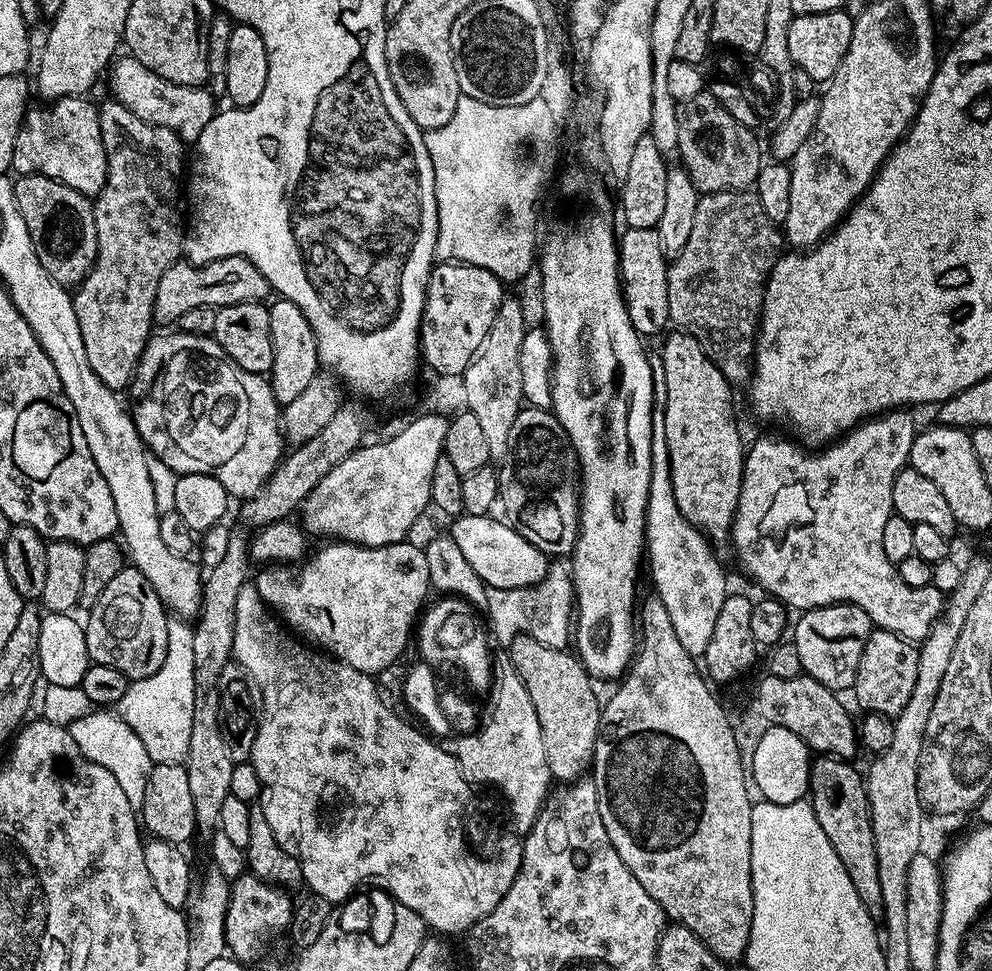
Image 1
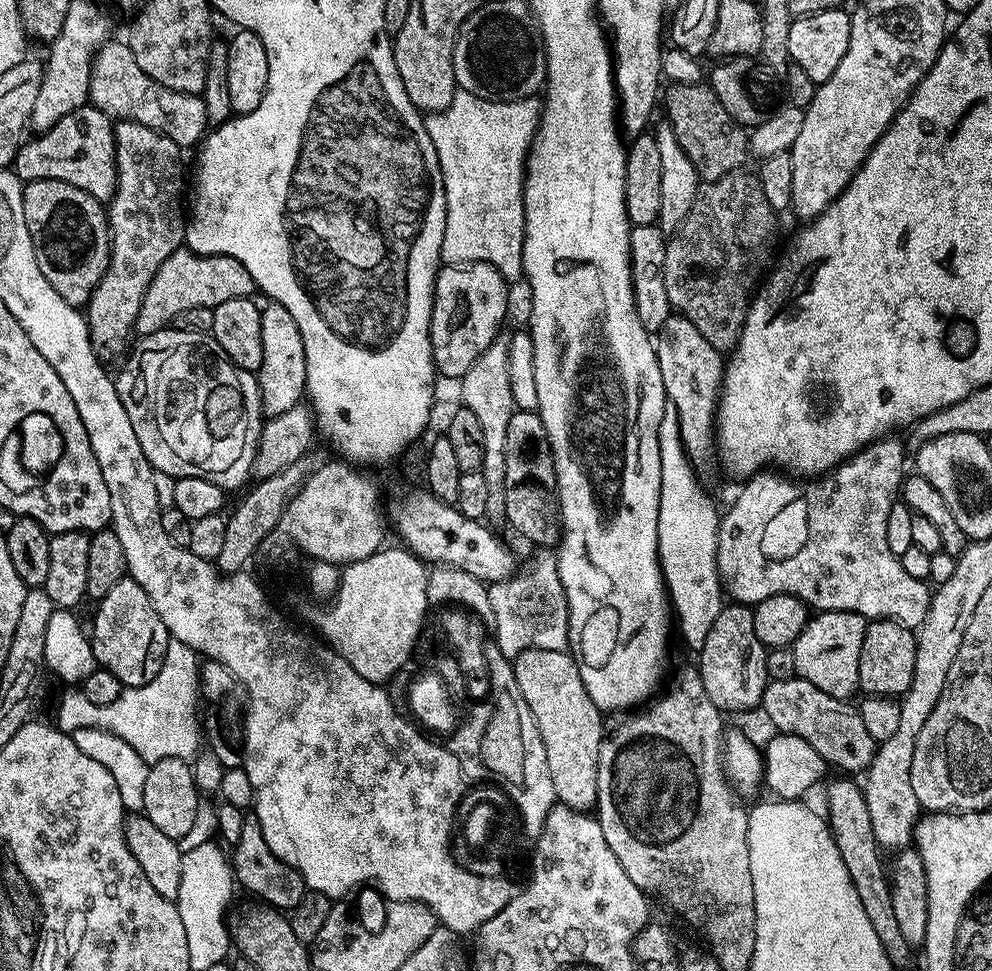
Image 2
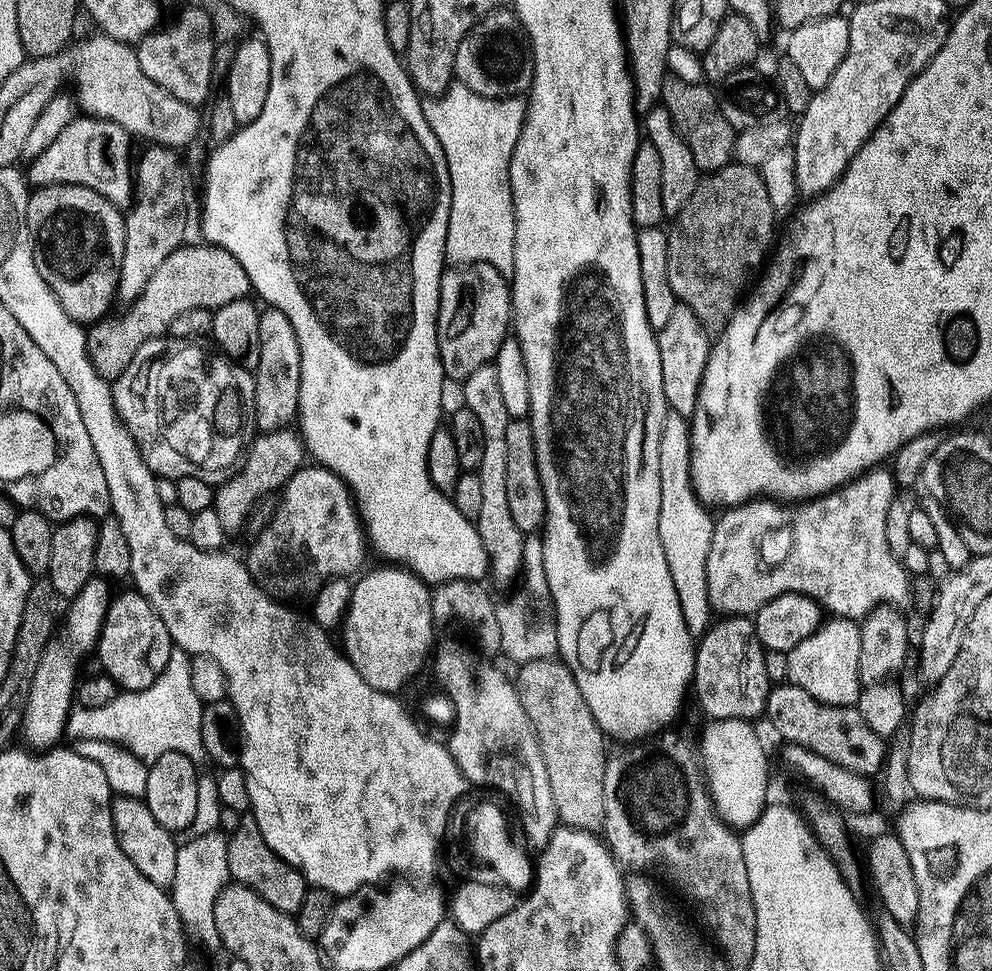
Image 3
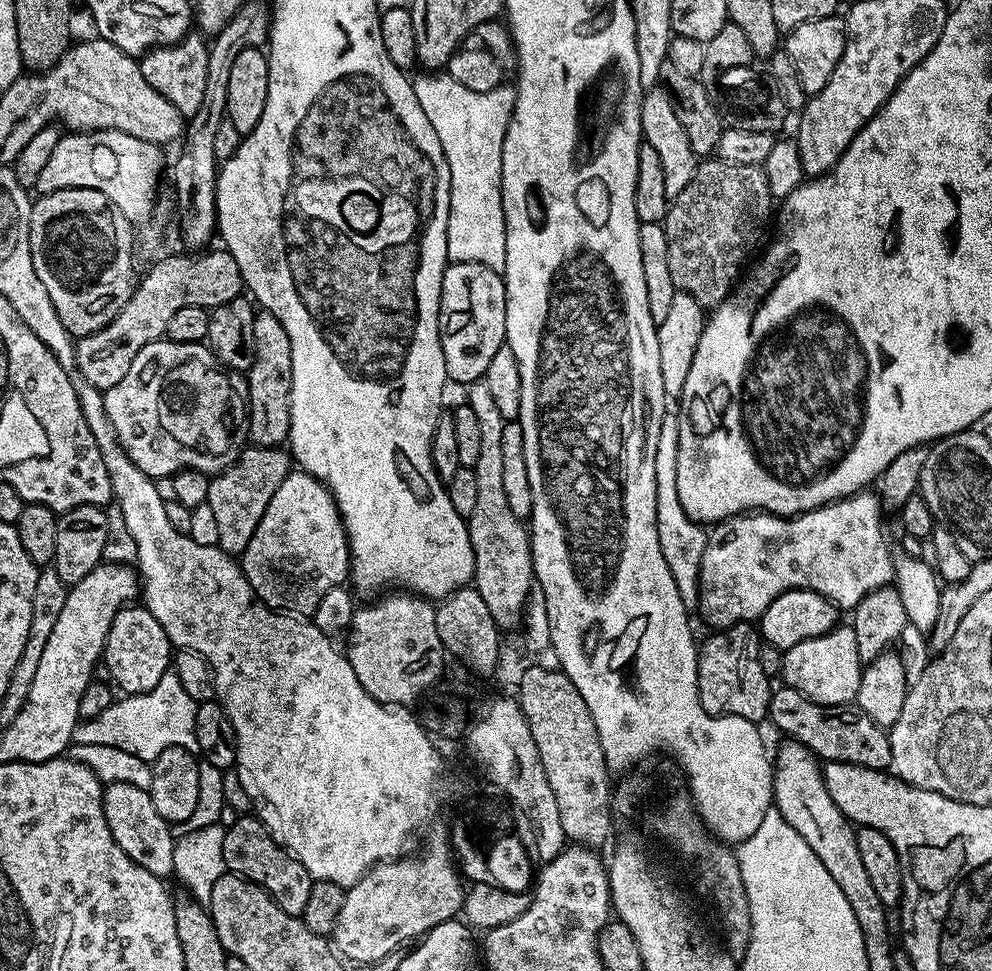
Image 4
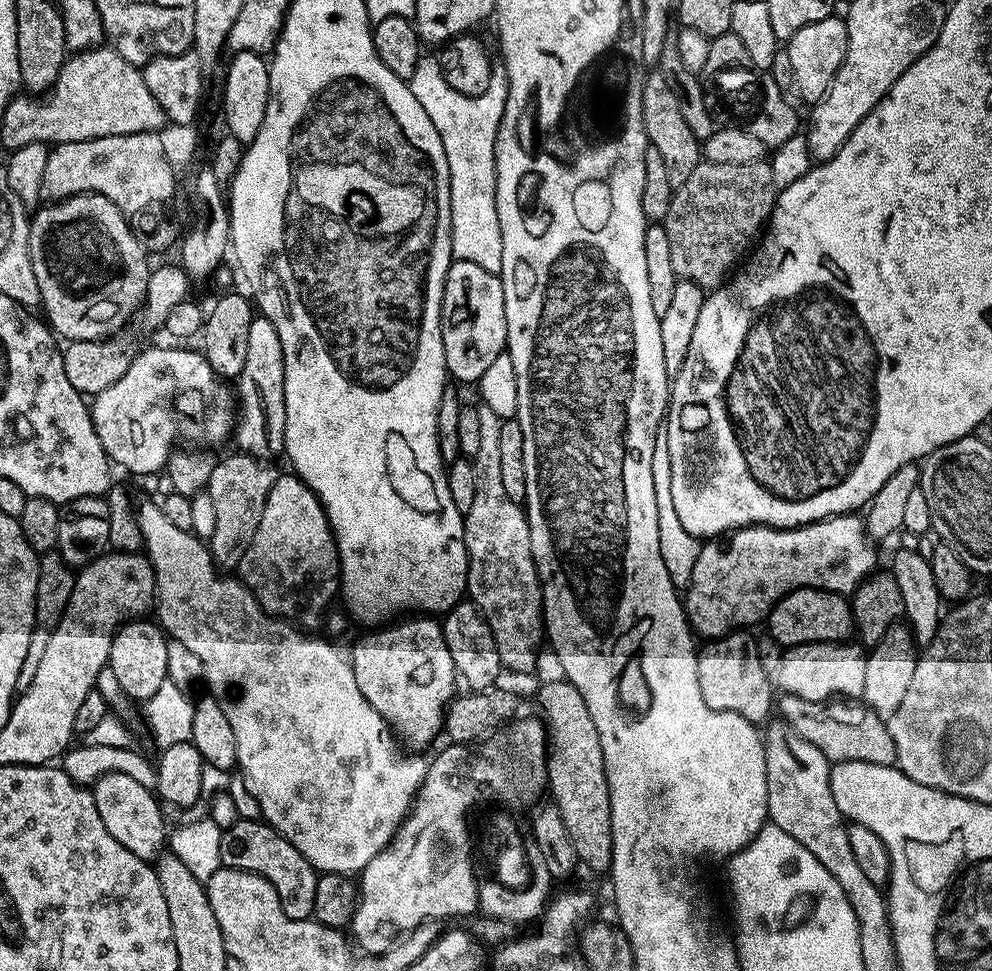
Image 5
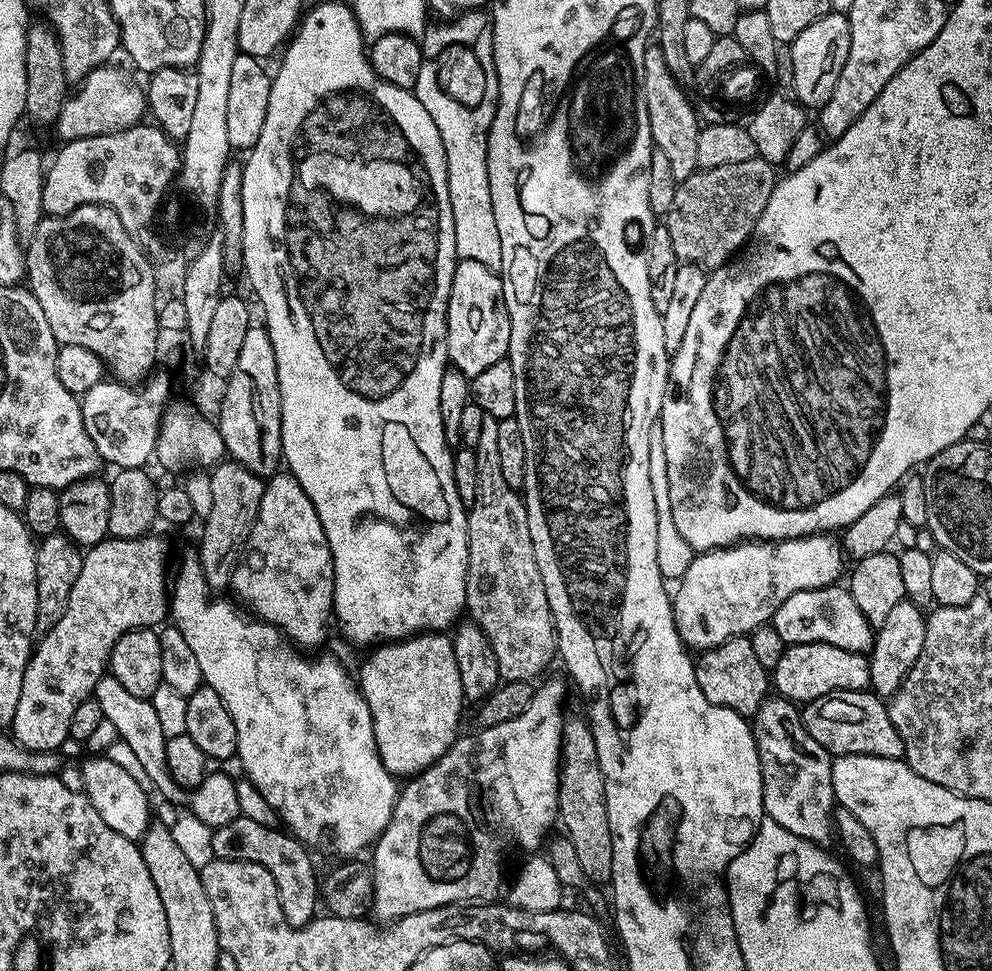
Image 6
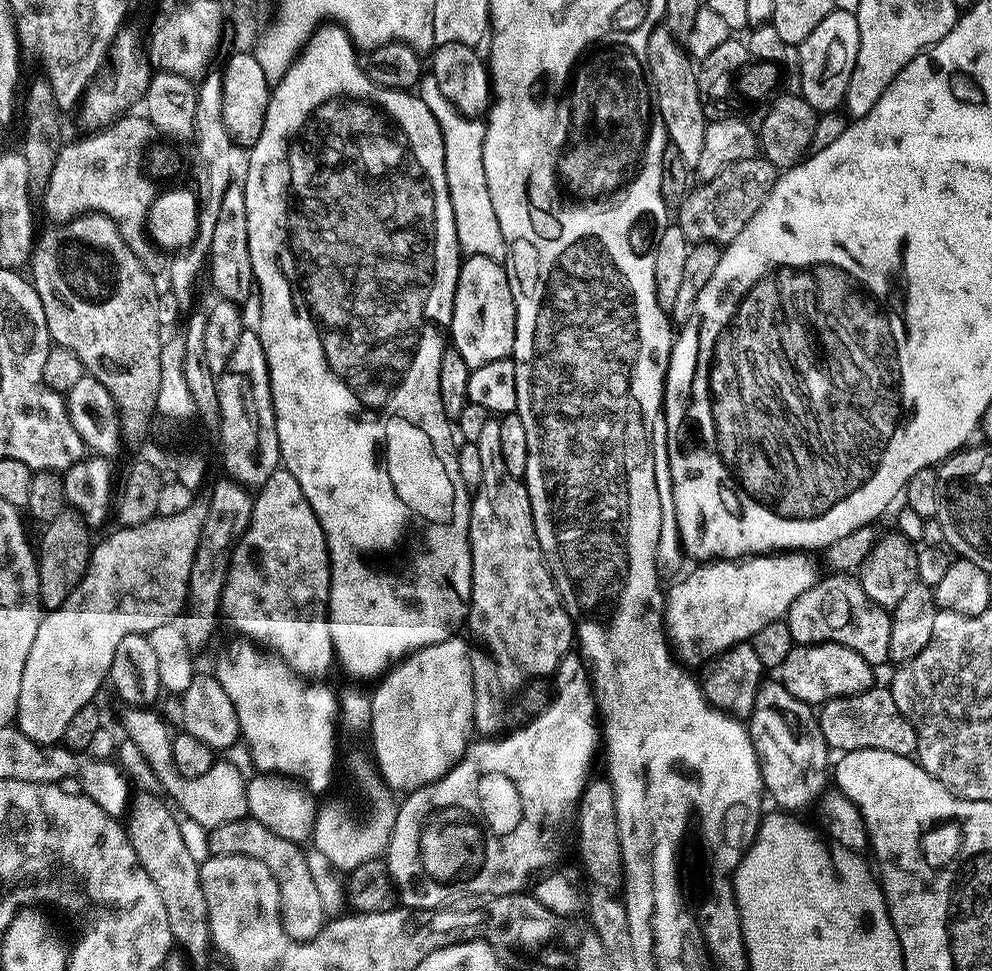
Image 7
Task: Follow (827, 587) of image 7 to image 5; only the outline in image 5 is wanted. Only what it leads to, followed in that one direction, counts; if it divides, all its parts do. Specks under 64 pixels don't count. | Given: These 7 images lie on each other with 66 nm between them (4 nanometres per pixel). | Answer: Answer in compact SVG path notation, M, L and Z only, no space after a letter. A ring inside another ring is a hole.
M795 588L793 592L788 593L787 596L782 597L779 602L775 604L771 612L768 613L766 617L766 628L767 635L773 636L781 646L795 646L797 644L819 644L821 642L844 642L849 639L848 635L853 635L854 632L854 621L852 618L852 610L849 601L845 599L841 593L838 592L826 592L819 588Z

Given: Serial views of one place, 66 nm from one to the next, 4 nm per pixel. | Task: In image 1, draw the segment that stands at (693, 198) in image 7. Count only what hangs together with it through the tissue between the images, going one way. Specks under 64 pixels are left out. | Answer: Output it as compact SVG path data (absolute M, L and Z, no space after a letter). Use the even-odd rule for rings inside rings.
M740 189L736 192L710 192L703 193L698 202L698 210L694 210L694 226L690 229L690 242L682 246L682 250L668 265L668 301L670 302L670 321L679 331L689 332L706 350L706 354L722 370L729 384L739 386L747 385L752 379L754 371L754 357L756 355L756 338L760 326L760 312L764 309L764 288L768 284L768 277L773 266L782 255L782 249L786 241L781 229L773 224L770 218L766 218L766 210L762 210L761 199L755 191Z

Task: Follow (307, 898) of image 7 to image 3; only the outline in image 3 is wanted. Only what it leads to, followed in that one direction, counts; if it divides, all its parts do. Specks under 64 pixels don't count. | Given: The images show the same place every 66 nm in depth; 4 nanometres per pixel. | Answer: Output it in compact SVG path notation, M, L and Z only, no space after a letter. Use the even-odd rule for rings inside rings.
M244 818L236 828L236 833L227 837L229 877L237 884L244 884L250 890L257 892L270 906L289 914L299 913L302 902L310 890L310 885L304 875L294 866L290 866L266 842L260 833L260 827L255 819Z

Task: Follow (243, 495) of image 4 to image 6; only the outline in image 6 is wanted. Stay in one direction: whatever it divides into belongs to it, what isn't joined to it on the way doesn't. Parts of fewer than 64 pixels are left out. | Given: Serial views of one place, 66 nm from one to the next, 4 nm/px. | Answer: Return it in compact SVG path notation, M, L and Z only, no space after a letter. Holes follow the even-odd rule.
M221 462L211 469L212 508L210 514L203 517L204 533L200 536L198 555L202 574L209 589L224 590L232 583L236 563L248 543L258 510L262 502L265 481L235 462Z

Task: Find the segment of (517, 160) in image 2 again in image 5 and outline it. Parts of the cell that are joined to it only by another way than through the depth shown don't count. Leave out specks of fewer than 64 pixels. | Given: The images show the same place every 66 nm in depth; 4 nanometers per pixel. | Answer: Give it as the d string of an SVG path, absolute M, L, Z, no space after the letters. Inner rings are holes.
M421 55L414 74L408 81L408 88L418 98L422 110L430 114L430 122L442 138L442 150L446 150L446 162L450 166L450 210L451 210L451 248L457 260L474 262L483 269L499 275L502 266L502 236L498 224L496 206L496 135L502 122L502 114L508 97L508 78L503 71L493 71L486 90L477 96L458 94L454 86L446 82L440 69L440 61L435 55Z

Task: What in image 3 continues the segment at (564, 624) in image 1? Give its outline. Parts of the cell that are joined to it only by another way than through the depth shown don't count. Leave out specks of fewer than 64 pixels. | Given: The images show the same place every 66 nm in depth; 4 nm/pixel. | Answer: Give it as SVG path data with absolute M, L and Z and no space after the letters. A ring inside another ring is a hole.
M530 534L524 539L523 562L517 586L506 602L501 601L497 605L496 613L502 635L501 653L519 666L528 661L549 659L558 650L553 598L546 580L544 541L539 535Z

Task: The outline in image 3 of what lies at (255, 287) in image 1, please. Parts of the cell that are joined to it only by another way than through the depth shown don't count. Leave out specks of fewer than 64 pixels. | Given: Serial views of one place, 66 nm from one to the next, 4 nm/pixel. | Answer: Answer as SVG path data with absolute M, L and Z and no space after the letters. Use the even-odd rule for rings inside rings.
M207 242L199 243L176 248L161 264L155 265L151 269L152 277L145 282L140 297L133 302L132 309L125 316L117 320L105 318L91 325L88 332L88 357L94 370L98 370L104 380L116 381L126 366L130 366L138 346L147 340L163 337L171 329L178 314L195 308L215 310L249 295L248 275L246 270L242 270L238 258Z

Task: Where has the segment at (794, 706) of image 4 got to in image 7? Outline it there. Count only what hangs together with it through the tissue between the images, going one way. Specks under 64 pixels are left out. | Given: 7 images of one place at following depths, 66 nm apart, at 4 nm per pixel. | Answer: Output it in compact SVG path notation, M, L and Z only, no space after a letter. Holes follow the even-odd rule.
M873 686L865 692L855 692L849 696L839 696L819 705L818 719L822 738L829 749L837 753L854 750L890 750L890 754L912 756L916 751L916 735L914 726L894 706L891 687Z

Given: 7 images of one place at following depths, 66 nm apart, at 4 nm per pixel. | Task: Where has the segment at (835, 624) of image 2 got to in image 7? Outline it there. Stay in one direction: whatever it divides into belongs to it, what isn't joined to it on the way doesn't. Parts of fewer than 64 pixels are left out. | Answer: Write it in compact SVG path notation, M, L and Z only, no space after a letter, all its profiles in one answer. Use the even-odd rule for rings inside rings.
M801 644L793 646L790 654L786 654L786 658L780 663L778 682L783 688L790 690L794 698L819 706L827 700L865 692L867 688L873 687L872 672L873 665L868 664L862 654L841 644Z

